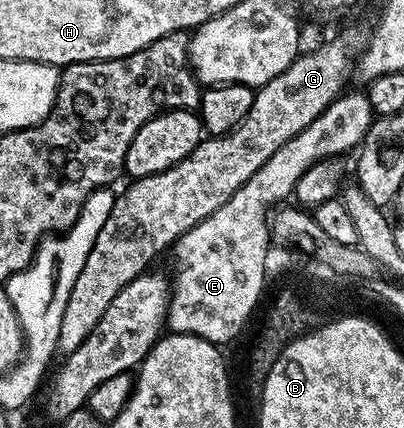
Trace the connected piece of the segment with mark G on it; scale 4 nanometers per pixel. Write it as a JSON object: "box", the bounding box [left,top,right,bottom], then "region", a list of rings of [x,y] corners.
{"box":[57,22,372,356],"region":[[[356,22],[353,26],[344,26],[329,42],[324,42],[321,46],[316,46],[313,50],[305,49],[300,52],[295,60],[274,80],[270,80],[264,86],[256,90],[254,104],[250,104],[250,112],[239,122],[228,134],[219,136],[208,136],[201,140],[178,164],[166,168],[166,172],[151,174],[145,178],[138,178],[129,181],[128,187],[116,199],[114,208],[110,208],[110,216],[106,216],[106,224],[102,224],[102,232],[98,232],[98,240],[94,240],[94,248],[90,248],[90,256],[86,256],[86,264],[82,264],[82,272],[78,272],[78,280],[74,280],[74,288],[70,288],[70,300],[66,300],[66,312],[62,312],[62,324],[58,328],[57,351],[66,356],[94,332],[98,320],[106,316],[106,308],[114,301],[114,296],[122,292],[124,286],[128,286],[138,277],[145,273],[148,266],[160,253],[167,251],[173,242],[176,242],[194,224],[206,220],[206,216],[213,214],[286,140],[298,136],[306,124],[318,120],[322,112],[334,99],[345,93],[348,77],[354,74],[354,67],[357,65],[360,53],[368,44],[368,37],[372,34],[372,26],[369,23]]]}

